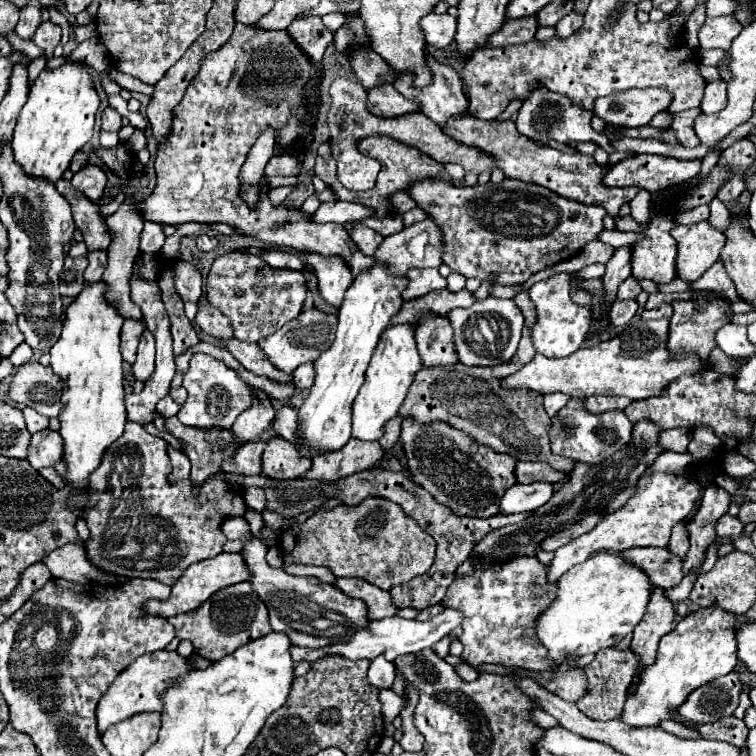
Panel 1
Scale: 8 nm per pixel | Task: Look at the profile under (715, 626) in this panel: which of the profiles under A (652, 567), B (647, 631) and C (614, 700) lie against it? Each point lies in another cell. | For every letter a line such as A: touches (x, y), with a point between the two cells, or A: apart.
A: apart
B: touches (651, 663)
C: touches (623, 706)

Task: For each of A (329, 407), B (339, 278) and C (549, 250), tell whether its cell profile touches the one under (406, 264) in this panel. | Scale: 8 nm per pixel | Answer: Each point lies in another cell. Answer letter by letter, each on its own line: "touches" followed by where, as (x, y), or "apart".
A: touches (388, 269)
B: apart
C: touches (440, 235)

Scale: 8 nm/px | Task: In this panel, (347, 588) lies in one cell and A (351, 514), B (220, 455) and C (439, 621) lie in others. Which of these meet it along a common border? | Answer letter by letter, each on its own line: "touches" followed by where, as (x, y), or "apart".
A: touches (366, 581)
B: apart
C: touches (383, 617)

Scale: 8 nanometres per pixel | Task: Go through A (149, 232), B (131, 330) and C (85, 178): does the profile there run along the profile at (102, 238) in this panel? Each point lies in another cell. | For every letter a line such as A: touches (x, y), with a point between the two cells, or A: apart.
A: apart
B: apart
C: touches (82, 193)

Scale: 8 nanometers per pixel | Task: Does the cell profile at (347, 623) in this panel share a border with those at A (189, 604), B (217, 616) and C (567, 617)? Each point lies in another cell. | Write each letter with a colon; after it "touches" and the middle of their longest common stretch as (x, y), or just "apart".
A: touches (247, 565)
B: touches (263, 602)
C: apart

